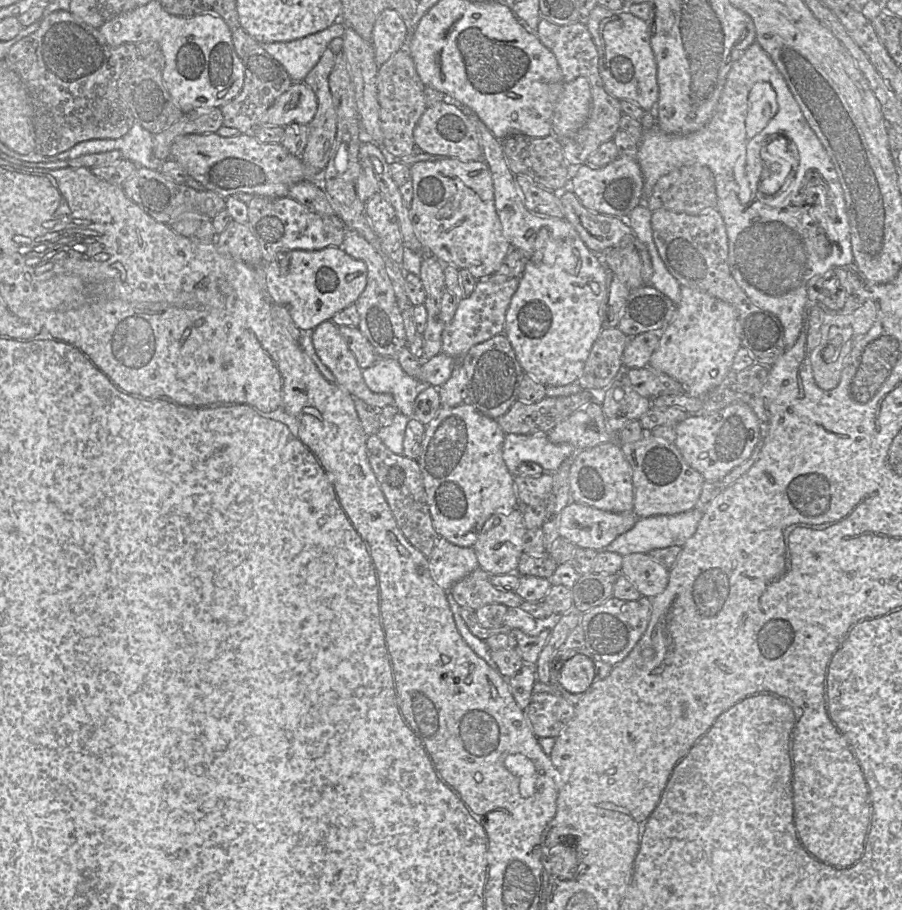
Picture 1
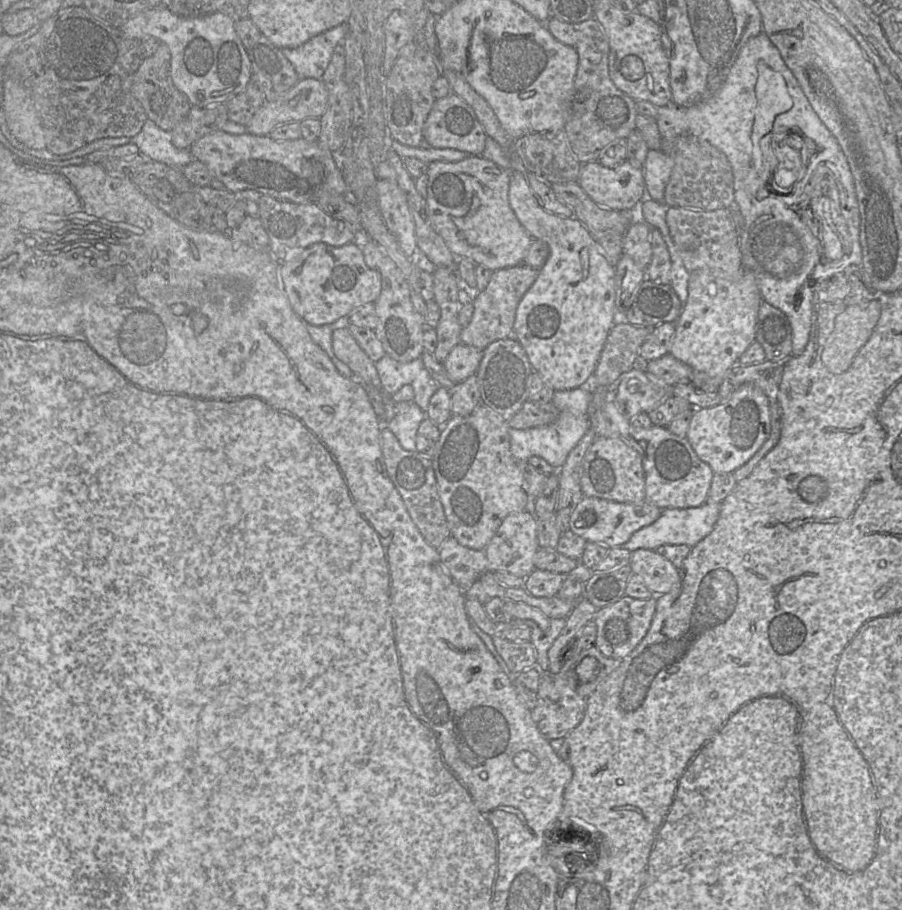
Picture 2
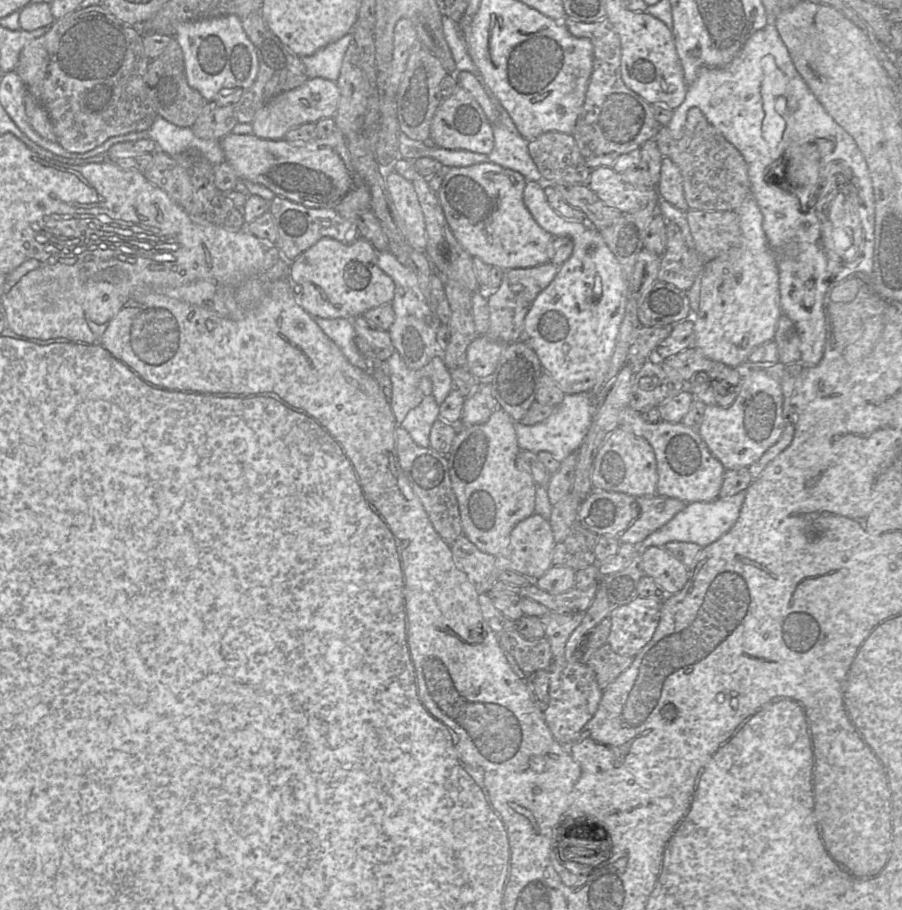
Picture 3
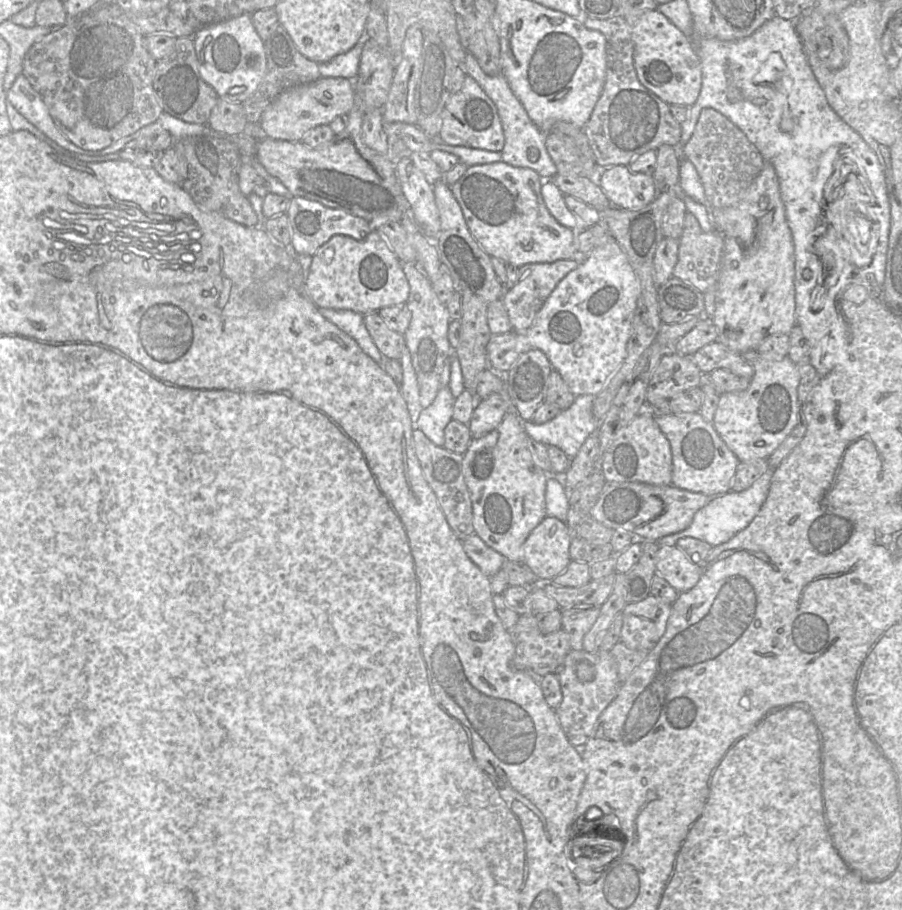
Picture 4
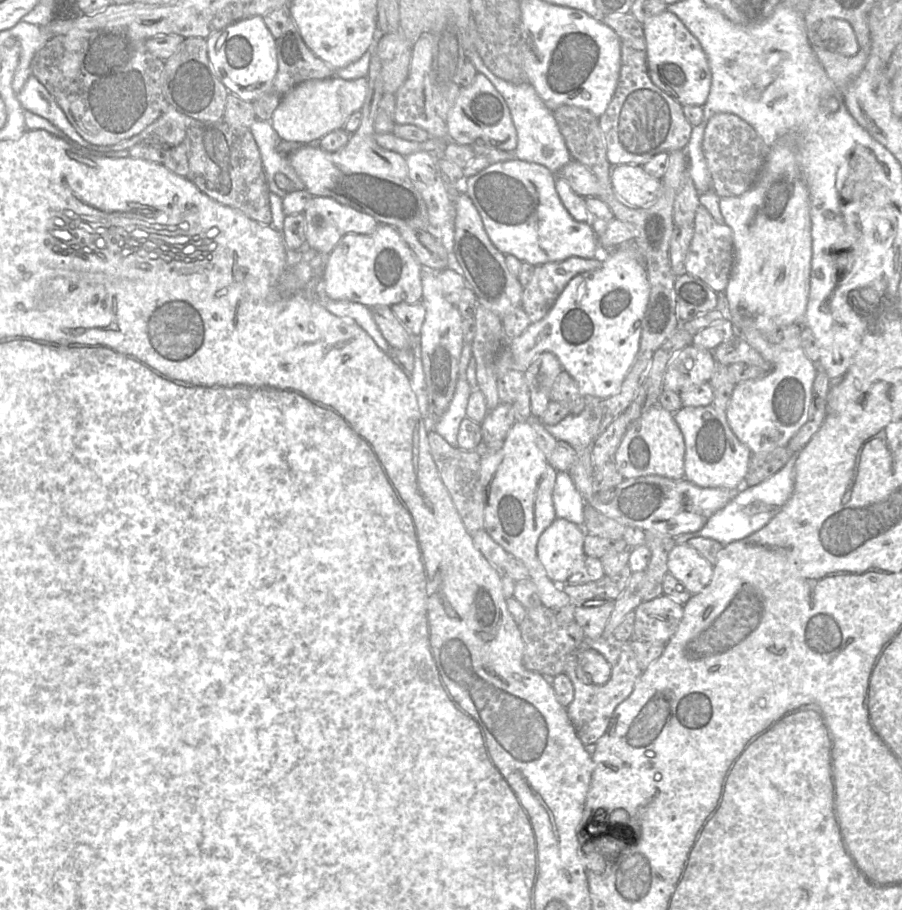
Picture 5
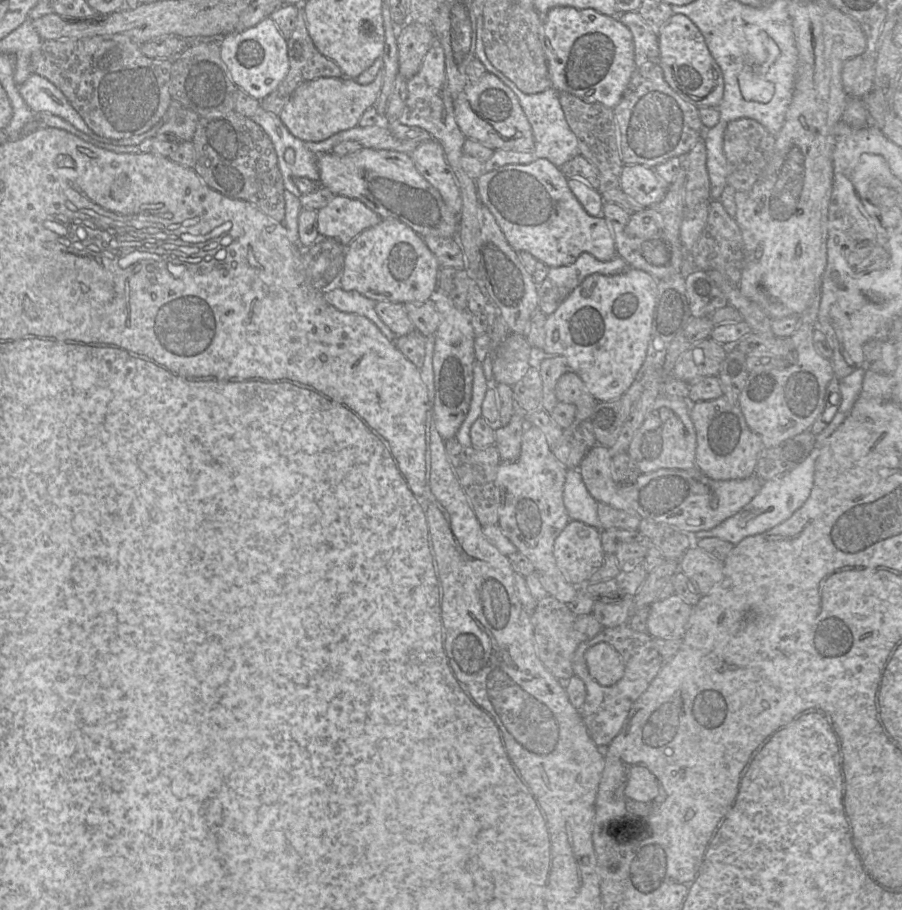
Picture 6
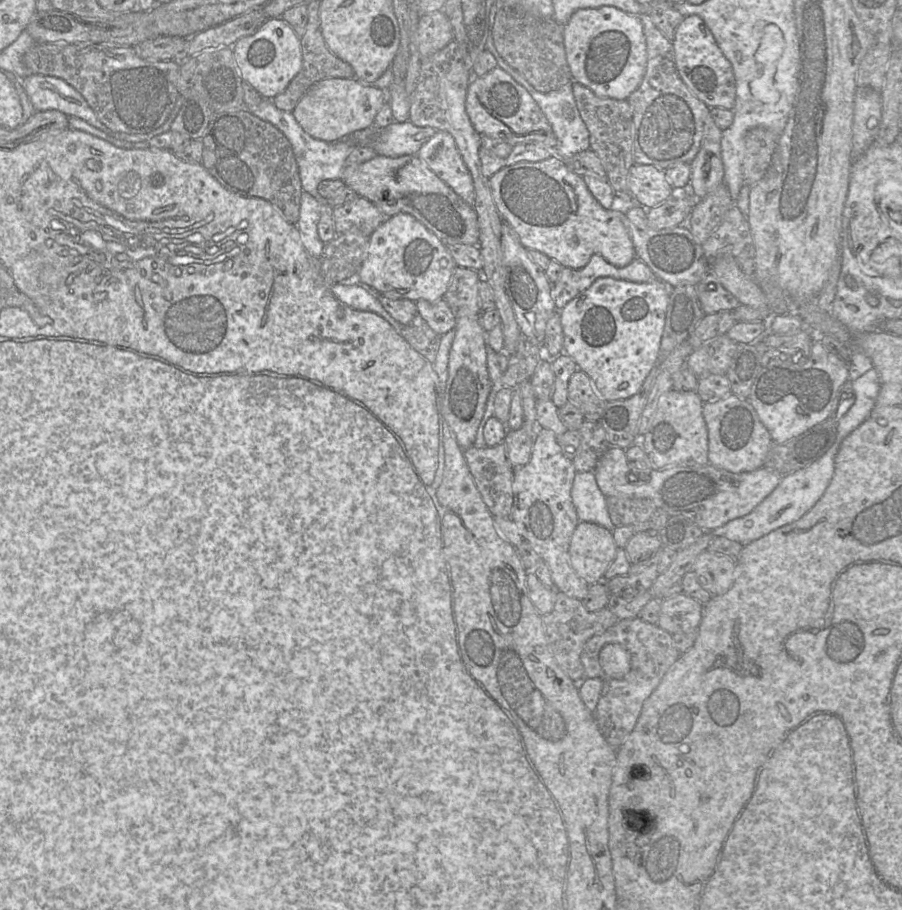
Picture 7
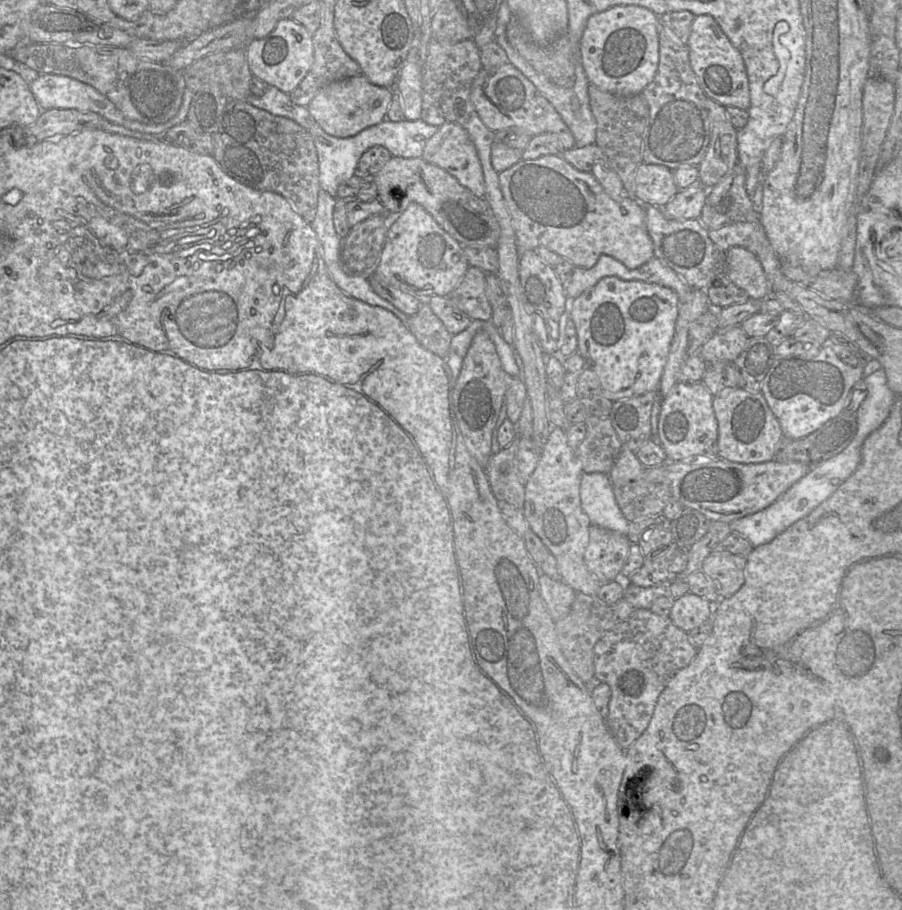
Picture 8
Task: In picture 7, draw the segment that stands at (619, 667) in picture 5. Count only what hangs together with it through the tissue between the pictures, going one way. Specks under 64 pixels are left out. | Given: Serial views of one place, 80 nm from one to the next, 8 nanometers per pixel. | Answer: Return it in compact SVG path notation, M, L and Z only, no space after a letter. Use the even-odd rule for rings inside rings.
M638 616L620 620L605 632L590 638L581 653L581 663L586 678L603 679L603 689L593 712L595 721L610 746L618 749L633 731L646 699L657 688L670 667L681 653L674 645L673 637L657 624L643 621ZM607 644L619 644L629 654L630 670L621 679L606 679L599 663L599 653Z

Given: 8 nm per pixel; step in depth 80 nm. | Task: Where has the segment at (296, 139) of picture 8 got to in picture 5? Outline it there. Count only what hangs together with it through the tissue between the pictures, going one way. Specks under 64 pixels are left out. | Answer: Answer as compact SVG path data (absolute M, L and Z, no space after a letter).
M222 119L202 122L187 129L181 143L186 148L189 170L186 178L216 202L236 209L250 219L270 224L272 211L259 147L250 129L235 128Z

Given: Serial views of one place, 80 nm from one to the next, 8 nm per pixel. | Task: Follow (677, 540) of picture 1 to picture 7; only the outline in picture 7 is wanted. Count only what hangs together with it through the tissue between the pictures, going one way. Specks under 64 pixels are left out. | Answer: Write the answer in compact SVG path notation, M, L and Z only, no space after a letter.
M834 445L826 454L809 466L783 475L779 485L750 513L732 519L711 532L715 536L723 536L744 546L802 517L826 491L834 474L838 447L839 445Z

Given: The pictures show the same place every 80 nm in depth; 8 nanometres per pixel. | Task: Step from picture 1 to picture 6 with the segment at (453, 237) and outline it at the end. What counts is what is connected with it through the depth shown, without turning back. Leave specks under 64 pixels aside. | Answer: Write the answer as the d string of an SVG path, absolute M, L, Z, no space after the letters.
M547 159L529 164L509 164L483 173L475 179L477 195L482 206L494 216L508 243L516 251L527 251L549 267L574 263L583 253L600 261L617 256L615 238L609 221L602 216L590 215L568 186L568 178Z

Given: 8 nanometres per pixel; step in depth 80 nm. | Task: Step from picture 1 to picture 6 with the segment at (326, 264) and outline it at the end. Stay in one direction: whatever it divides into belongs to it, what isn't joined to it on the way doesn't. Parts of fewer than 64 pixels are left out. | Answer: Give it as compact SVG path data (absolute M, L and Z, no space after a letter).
M381 219L374 227L362 232L347 244L342 272L337 287L356 291L375 302L423 303L431 299L438 288L441 267L421 235L406 224L394 219Z

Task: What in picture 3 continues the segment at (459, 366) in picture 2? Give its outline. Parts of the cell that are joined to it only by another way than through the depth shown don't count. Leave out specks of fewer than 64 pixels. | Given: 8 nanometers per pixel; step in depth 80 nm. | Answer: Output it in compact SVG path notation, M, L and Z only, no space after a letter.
M486 336L477 337L467 348L463 368L480 379L489 379L496 368L505 344Z

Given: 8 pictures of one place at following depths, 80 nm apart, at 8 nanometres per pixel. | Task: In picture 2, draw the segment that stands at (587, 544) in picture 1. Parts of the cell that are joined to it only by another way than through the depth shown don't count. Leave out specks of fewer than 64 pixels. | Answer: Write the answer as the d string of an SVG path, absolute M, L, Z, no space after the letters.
M584 497L571 512L568 529L587 542L609 548L623 546L633 533L655 522L664 509L649 503L620 503L596 497Z

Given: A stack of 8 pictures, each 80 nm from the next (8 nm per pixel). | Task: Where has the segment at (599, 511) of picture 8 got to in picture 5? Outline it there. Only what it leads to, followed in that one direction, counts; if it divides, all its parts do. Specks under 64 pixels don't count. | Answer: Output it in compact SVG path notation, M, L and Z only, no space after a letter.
M558 472L553 489L553 505L557 518L583 526L586 501L577 490L569 472Z

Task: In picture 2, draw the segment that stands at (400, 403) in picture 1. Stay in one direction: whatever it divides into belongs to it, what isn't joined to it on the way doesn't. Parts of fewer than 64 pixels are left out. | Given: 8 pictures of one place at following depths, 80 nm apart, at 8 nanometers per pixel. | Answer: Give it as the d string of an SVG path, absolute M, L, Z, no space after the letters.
M389 355L380 358L375 367L382 390L389 396L409 385L414 390L414 396L409 402L426 410L432 395L442 385L432 376L425 360L418 358L411 362L403 362Z

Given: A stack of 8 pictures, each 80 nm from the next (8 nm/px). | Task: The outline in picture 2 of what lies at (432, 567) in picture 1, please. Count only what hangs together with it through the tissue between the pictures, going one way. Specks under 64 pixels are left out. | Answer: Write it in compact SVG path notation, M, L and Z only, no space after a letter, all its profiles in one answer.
M451 536L438 551L443 567L463 590L467 590L481 574L490 571L483 550L465 547Z

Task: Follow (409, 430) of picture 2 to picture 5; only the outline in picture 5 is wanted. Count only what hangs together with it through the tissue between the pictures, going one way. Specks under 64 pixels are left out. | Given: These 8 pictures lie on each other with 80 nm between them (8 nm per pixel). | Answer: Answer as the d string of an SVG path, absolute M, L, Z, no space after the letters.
M465 343L460 360L460 377L456 392L445 413L434 422L431 429L451 445L457 444L459 424L461 420L465 419L464 409L469 394L472 392L472 387L466 378L466 369L471 360L471 356L470 343Z

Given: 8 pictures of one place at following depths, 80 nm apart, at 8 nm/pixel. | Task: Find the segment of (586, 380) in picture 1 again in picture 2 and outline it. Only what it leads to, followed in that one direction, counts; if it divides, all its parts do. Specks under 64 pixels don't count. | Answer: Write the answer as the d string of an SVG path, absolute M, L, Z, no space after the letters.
M628 323L612 326L595 371L582 387L596 392L600 387L612 385L638 364L645 363L641 360L640 349L653 329Z

